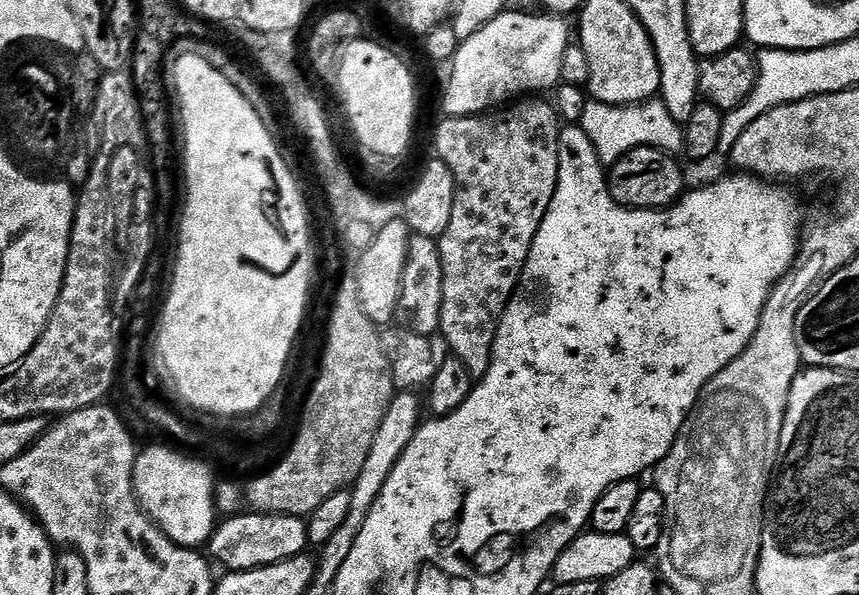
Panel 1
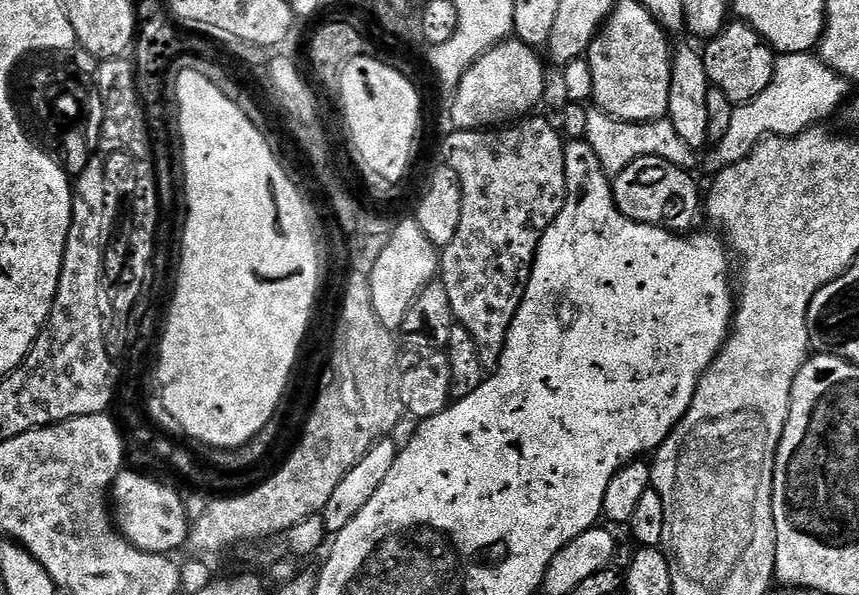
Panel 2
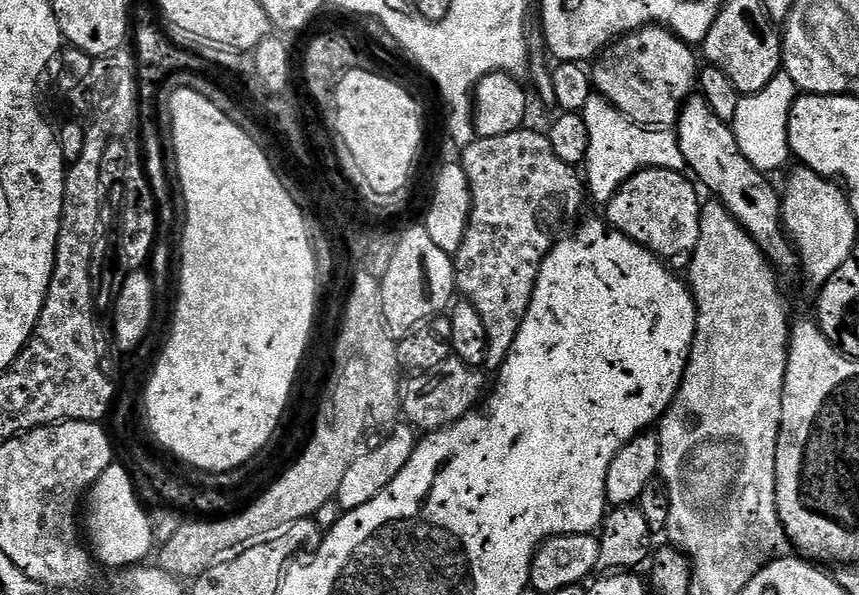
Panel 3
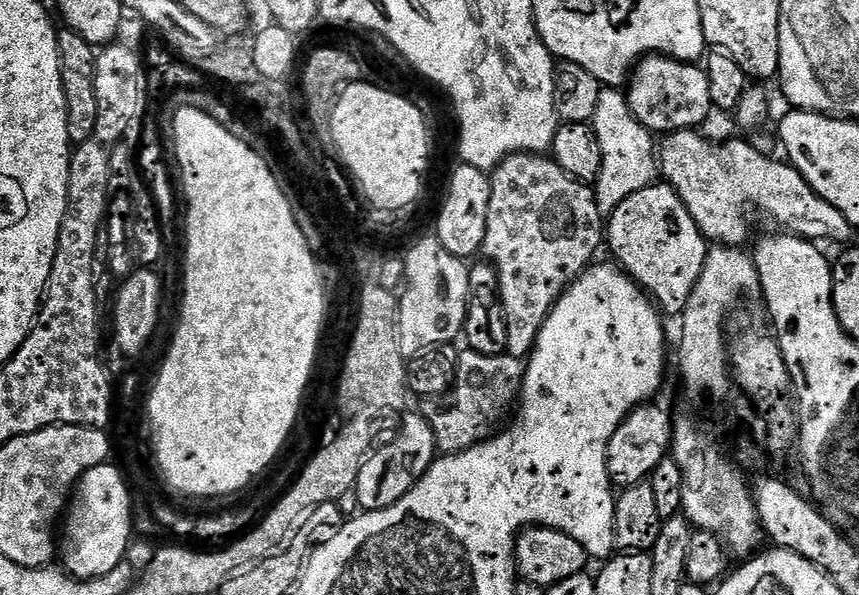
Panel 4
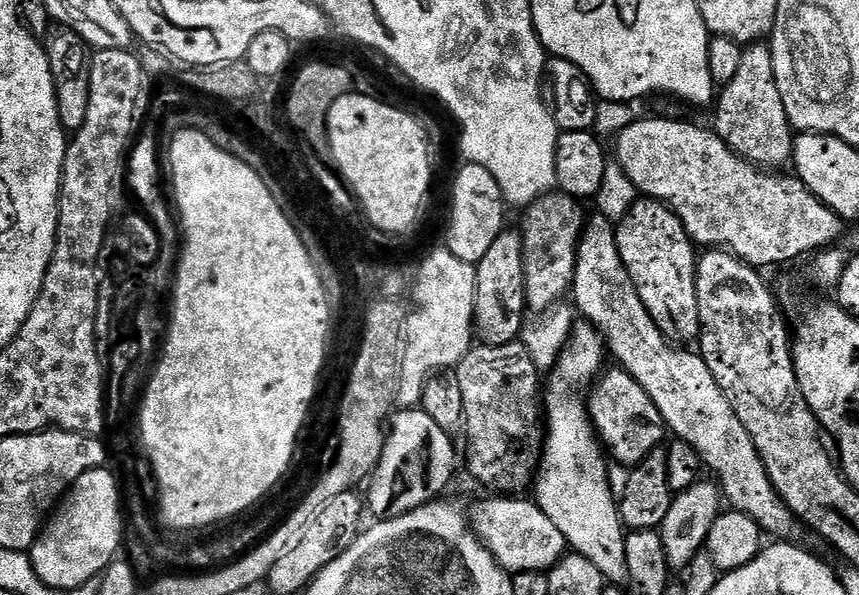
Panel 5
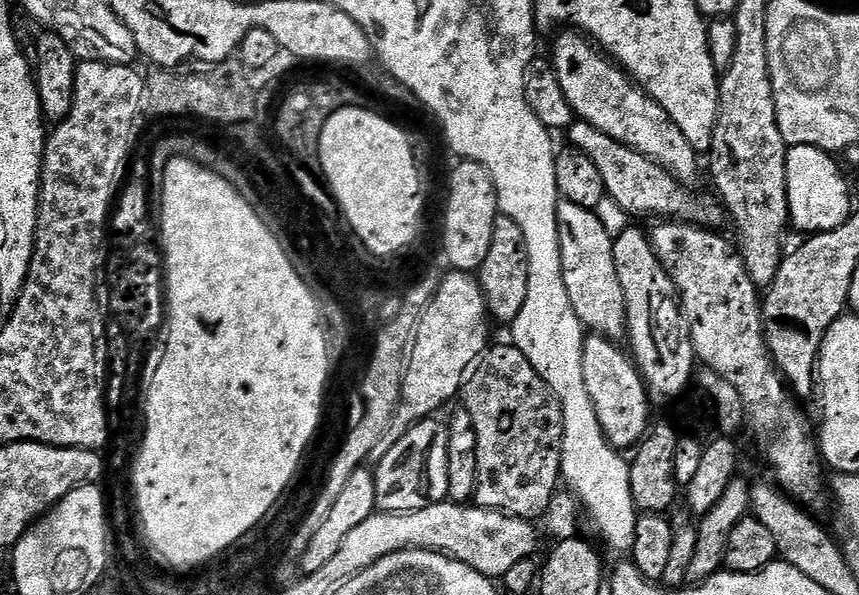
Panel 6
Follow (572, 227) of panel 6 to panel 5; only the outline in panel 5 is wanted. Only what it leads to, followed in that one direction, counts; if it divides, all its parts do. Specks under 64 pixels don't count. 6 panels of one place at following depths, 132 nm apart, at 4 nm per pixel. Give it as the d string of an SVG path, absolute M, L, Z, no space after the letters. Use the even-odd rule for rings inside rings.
M603 218L595 219L589 219L585 223L584 231L580 233L580 245L576 247L576 269L570 289L571 299L576 299L575 311L579 315L581 312L584 315L581 317L596 327L611 359L613 356L616 359L613 361L624 371L629 372L638 382L638 386L646 390L646 394L650 394L654 406L658 406L662 414L667 431L675 439L690 442L690 446L694 446L694 450L700 456L701 465L707 471L709 468L717 476L715 479L718 481L723 499L727 503L729 500L732 503L729 505L735 511L744 512L750 518L754 518L754 522L758 522L760 531L769 537L780 542L803 541L800 539L806 535L804 525L789 510L784 499L770 482L758 450L746 426L742 426L742 418L738 418L734 406L730 406L730 398L726 398L722 386L718 386L718 382L710 374L710 366L706 366L699 351L685 350L683 347L669 344L667 338L658 330L658 326L654 326L654 318L650 318L646 306L642 306L642 298L638 298L638 290L634 290L634 282L630 282L630 274L618 254L615 227Z

